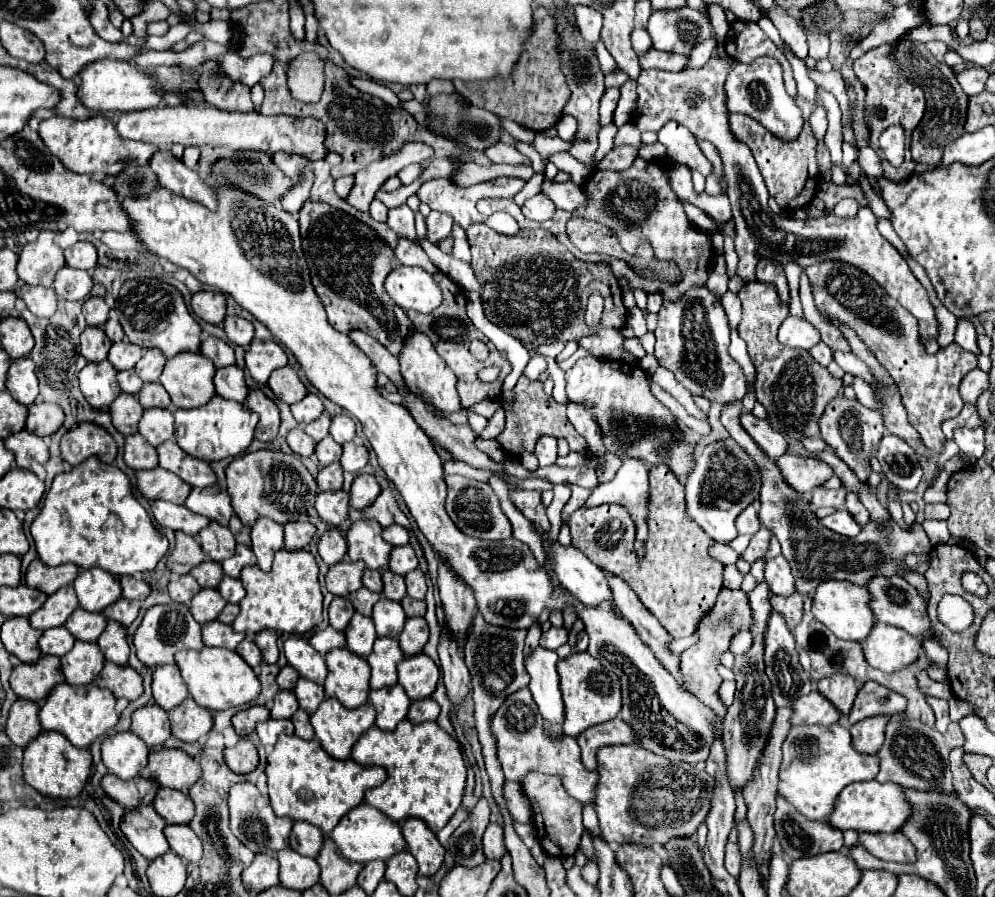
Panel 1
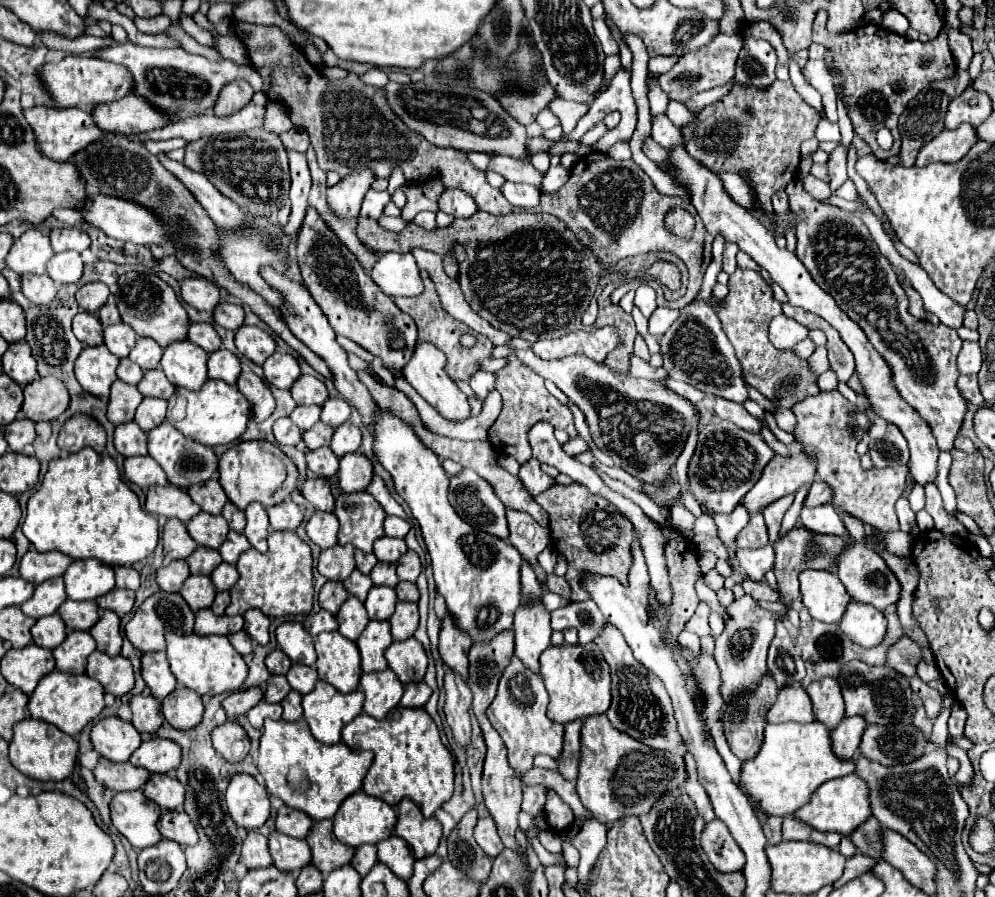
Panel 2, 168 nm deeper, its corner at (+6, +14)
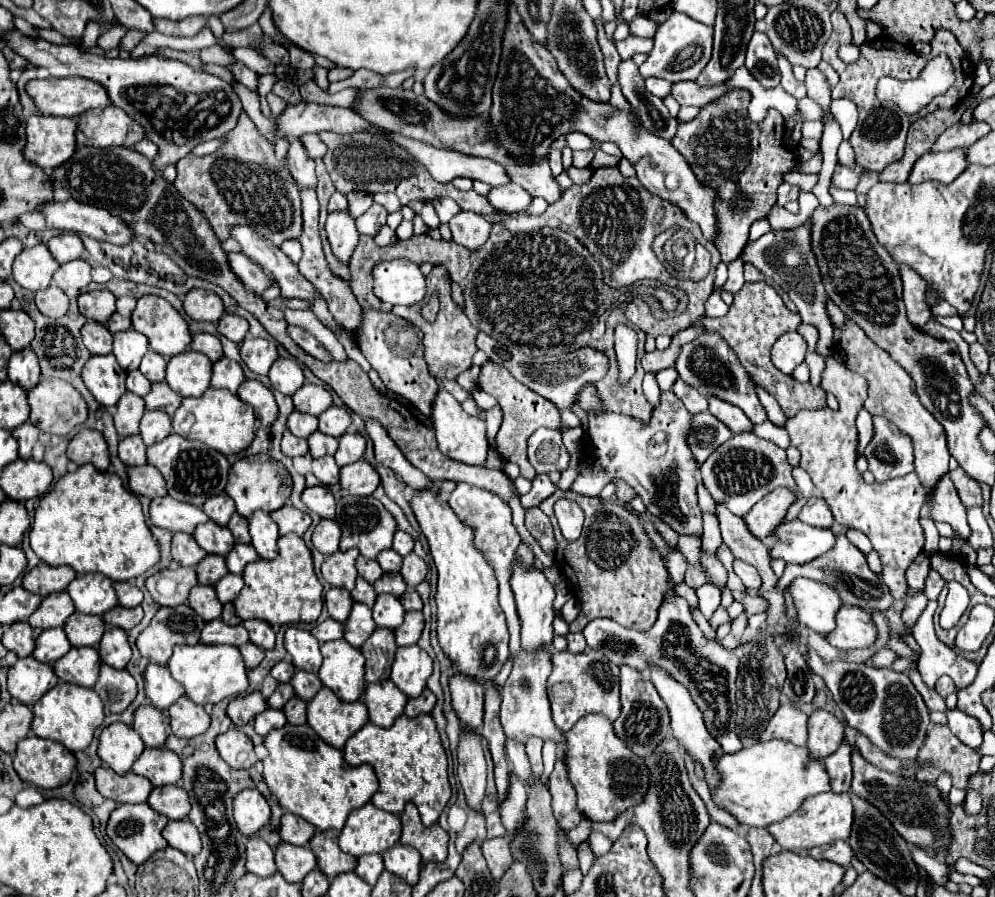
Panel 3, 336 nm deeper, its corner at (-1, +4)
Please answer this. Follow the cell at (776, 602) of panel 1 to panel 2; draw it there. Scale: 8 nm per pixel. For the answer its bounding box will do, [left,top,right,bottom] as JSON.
[744,581,780,601]

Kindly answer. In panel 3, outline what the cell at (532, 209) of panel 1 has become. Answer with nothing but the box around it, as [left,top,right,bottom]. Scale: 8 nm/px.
[487,183,531,213]

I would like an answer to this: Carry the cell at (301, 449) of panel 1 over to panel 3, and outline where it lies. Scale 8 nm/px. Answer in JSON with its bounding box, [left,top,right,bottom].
[281,431,309,457]

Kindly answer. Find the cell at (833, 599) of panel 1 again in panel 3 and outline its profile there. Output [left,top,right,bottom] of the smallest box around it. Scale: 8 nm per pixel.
[787,577,841,635]

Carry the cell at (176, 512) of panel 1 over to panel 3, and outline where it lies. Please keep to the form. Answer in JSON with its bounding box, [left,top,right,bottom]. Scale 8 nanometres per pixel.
[151,497,209,533]

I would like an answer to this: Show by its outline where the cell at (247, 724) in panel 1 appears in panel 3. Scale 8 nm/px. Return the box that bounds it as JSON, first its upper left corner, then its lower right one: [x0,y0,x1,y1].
[227,691,267,727]

